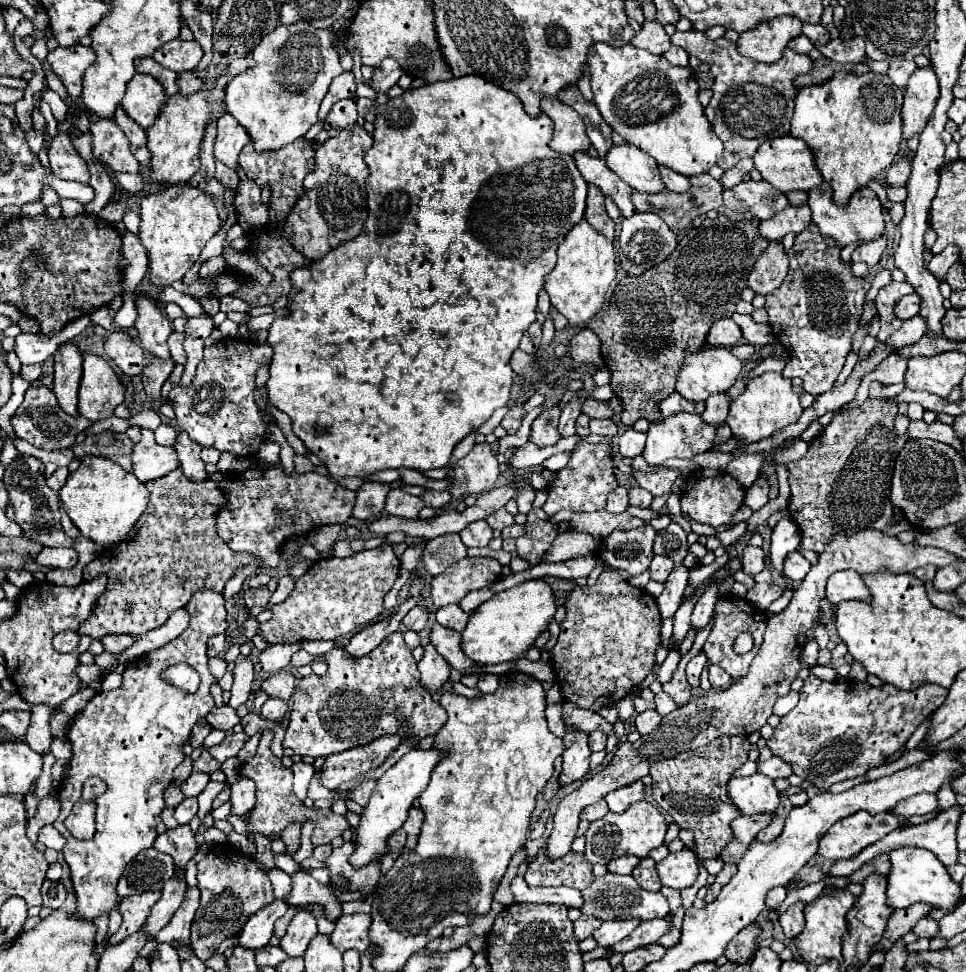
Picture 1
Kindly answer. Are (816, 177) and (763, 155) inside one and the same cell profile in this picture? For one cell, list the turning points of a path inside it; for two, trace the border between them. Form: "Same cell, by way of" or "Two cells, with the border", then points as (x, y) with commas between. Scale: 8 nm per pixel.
Same cell, by way of (797, 167)

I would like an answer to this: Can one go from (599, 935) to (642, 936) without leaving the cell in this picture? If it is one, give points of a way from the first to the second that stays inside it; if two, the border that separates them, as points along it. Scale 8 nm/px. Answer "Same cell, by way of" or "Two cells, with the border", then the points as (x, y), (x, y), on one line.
Two cells, with the border (610, 948), (614, 947), (614, 944), (617, 944), (618, 942), (625, 940), (641, 924), (641, 921)

